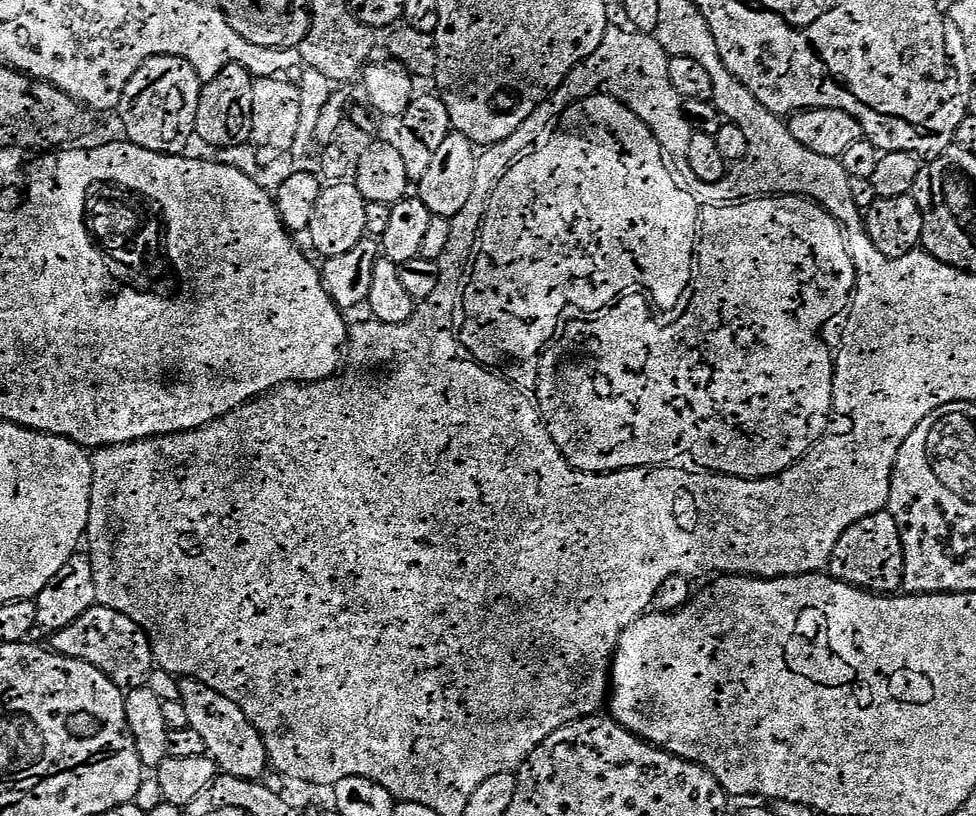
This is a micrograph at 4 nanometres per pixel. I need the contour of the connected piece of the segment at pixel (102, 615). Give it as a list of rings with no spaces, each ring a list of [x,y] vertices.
[[[91,608],[65,628],[59,628],[57,632],[51,633],[50,647],[52,651],[63,656],[78,658],[98,666],[116,684],[139,685],[147,681],[153,671],[152,644],[148,641],[147,634],[130,617],[128,612],[119,612],[113,608]]]

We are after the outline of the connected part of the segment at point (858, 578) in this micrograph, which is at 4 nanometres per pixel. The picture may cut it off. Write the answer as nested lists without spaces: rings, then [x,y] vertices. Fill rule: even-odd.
[[[886,510],[875,512],[850,526],[838,546],[834,546],[832,561],[827,571],[835,580],[863,588],[865,592],[877,594],[896,594],[901,591],[904,582],[904,551],[902,538],[898,534],[898,522]]]

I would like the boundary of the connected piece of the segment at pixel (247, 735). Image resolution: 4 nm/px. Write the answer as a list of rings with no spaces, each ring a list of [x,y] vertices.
[[[191,678],[179,681],[178,696],[186,710],[187,727],[196,731],[197,738],[208,751],[205,753],[216,763],[217,769],[223,775],[253,782],[265,779],[270,768],[268,748],[264,744],[264,737],[260,735],[245,709],[235,704],[232,697],[218,694],[218,690],[208,688],[200,680]]]

